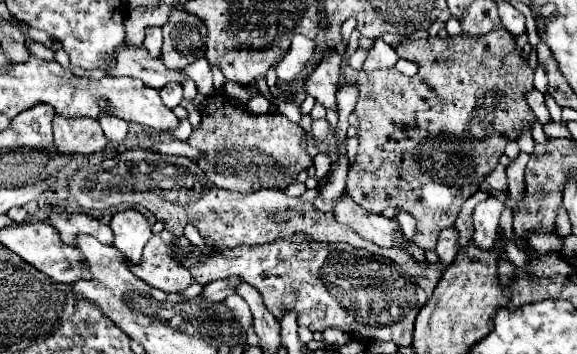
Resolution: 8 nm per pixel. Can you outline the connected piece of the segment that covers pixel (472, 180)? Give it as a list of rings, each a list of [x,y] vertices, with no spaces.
[[[496,28],[478,38],[430,36],[402,42],[398,44],[398,56],[416,62],[418,74],[408,78],[394,70],[356,72],[350,66],[344,70],[346,82],[358,84],[360,88],[356,104],[360,146],[356,160],[350,164],[346,192],[350,192],[362,208],[376,214],[388,206],[410,212],[418,222],[414,244],[428,252],[436,248],[438,232],[454,224],[462,204],[480,190],[482,180],[498,166],[506,144],[518,140],[522,128],[538,120],[524,98],[524,94],[534,88],[534,72],[506,28]]]

